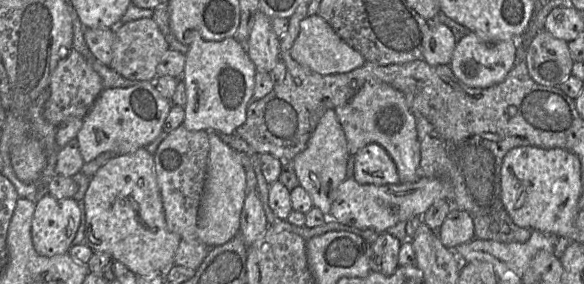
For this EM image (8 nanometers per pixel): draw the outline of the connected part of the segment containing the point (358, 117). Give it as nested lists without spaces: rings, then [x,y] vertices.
[[[365,83],[348,103],[334,110],[344,131],[349,155],[354,156],[368,144],[379,144],[394,161],[400,183],[412,183],[419,179],[421,152],[416,123],[400,91],[385,83]]]

